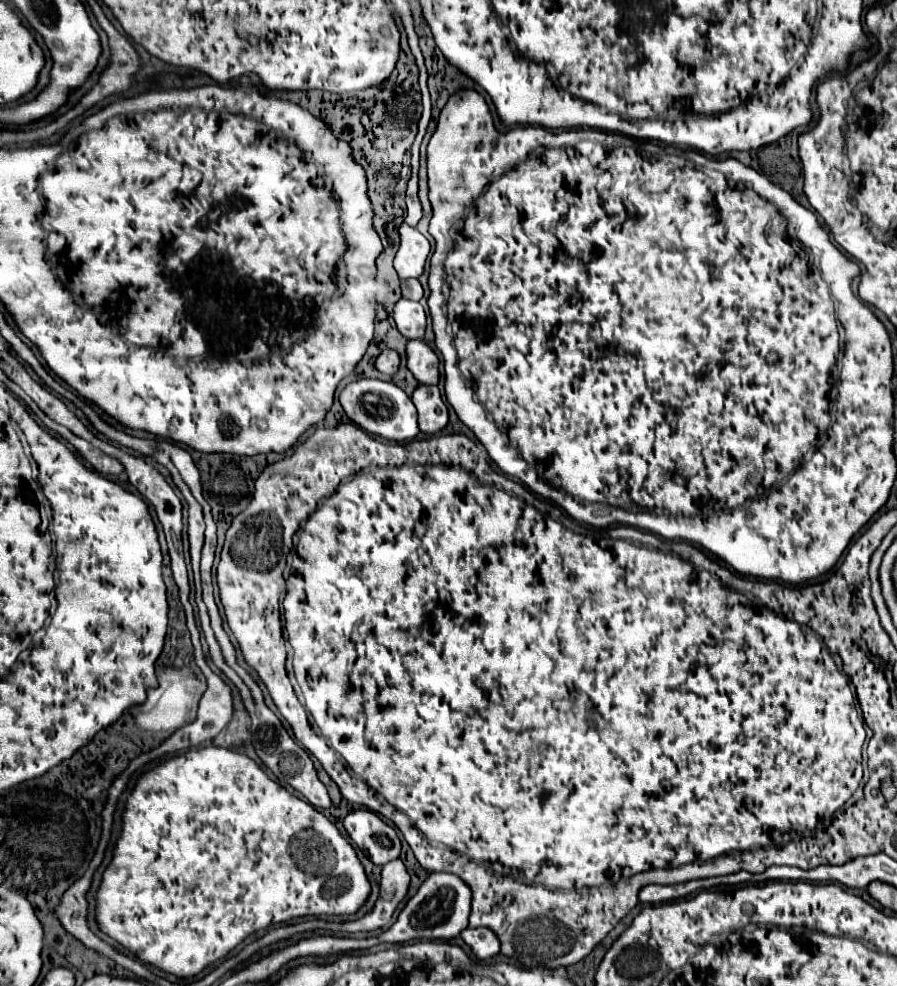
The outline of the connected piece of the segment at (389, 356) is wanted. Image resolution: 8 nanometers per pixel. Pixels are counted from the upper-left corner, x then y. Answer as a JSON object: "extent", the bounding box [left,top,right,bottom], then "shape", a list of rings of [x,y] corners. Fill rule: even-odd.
{"extent":[375,349,399,375],"shape":[[[393,349],[383,351],[377,359],[375,359],[375,369],[383,375],[395,375],[399,369],[399,353]]]}

